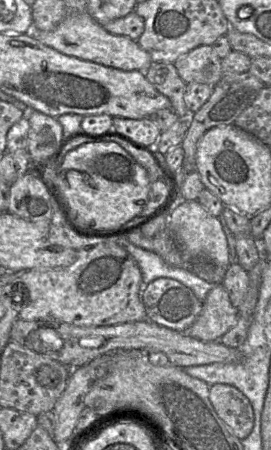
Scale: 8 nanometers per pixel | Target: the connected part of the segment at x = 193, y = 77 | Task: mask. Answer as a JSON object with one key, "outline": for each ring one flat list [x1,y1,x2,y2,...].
{"outline":[[208,45,194,48,179,57,174,65,186,84,204,83,215,87,224,75,221,58]]}

